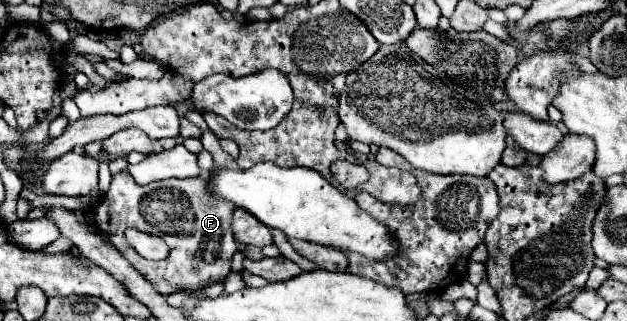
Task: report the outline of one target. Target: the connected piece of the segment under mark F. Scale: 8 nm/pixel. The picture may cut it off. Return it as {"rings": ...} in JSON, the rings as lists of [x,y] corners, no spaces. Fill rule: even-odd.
{"rings":[[[121,171],[117,175],[113,175],[111,181],[111,189],[103,195],[101,203],[97,205],[97,227],[111,239],[111,243],[115,243],[117,251],[121,251],[121,255],[161,293],[161,295],[169,295],[181,289],[201,289],[219,281],[225,281],[227,273],[231,271],[231,257],[237,251],[237,243],[233,239],[233,231],[231,231],[231,219],[233,219],[233,211],[235,205],[223,197],[217,197],[211,189],[209,183],[201,177],[191,177],[191,179],[165,179],[165,181],[153,181],[147,185],[139,185],[135,183],[135,179],[127,173]],[[125,229],[139,229],[139,231],[147,231],[153,233],[157,237],[161,237],[169,247],[171,247],[171,255],[165,261],[149,261],[143,259],[141,255],[137,255],[133,251],[133,247],[125,241]]]}

